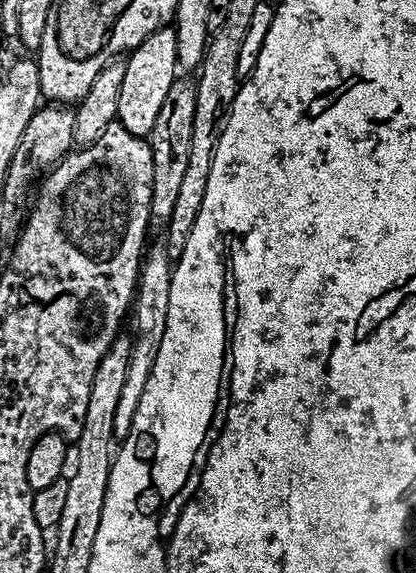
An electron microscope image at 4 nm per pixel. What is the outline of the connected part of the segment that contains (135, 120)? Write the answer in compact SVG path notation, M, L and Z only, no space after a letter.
M163 26L157 32L153 32L126 55L125 61L127 67L125 81L121 83L121 100L117 104L117 120L129 133L147 136L150 135L153 123L157 120L157 112L177 77L179 61L174 29L171 26Z

